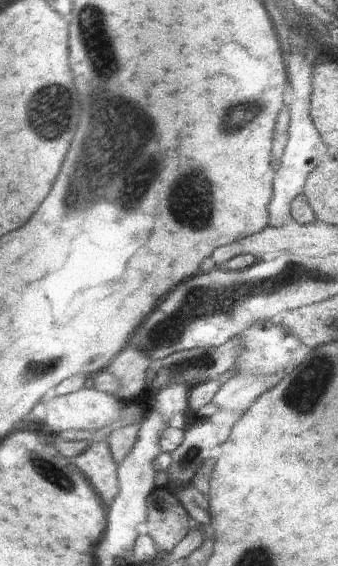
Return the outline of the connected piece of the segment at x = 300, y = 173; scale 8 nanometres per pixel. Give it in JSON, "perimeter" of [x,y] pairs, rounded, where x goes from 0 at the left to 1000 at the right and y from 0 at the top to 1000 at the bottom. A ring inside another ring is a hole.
{"perimeter":[[[855,97],[852,127],[858,150],[870,157],[870,171],[852,182],[852,196],[858,196],[858,246],[852,246],[852,256],[846,256],[834,277],[825,279],[828,297],[811,311],[811,352],[805,352],[799,366],[793,366],[793,373],[799,373],[799,398],[805,401],[840,398],[840,390],[852,383],[852,373],[858,373],[858,355],[870,355],[876,345],[882,348],[893,345],[911,309],[926,306],[935,292],[941,292],[929,263],[941,260],[941,249],[953,249],[917,207],[920,111],[902,97]]]}

